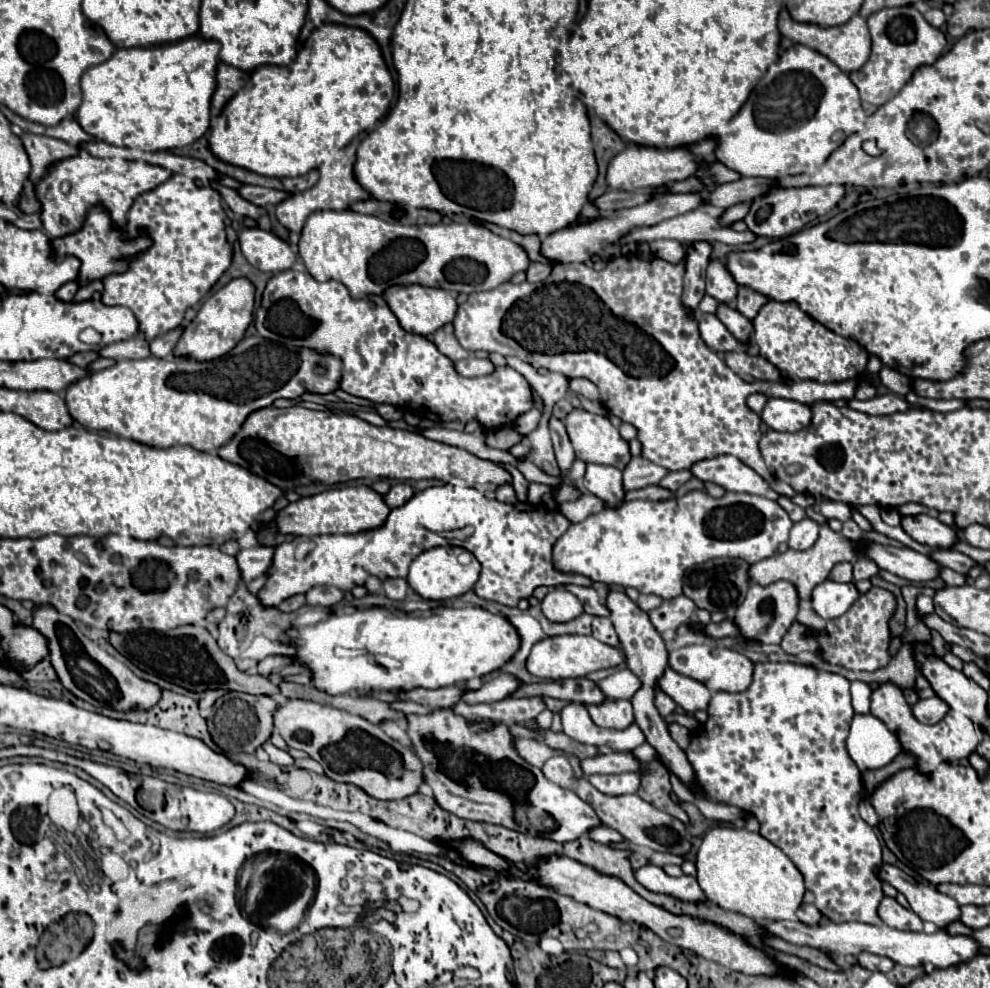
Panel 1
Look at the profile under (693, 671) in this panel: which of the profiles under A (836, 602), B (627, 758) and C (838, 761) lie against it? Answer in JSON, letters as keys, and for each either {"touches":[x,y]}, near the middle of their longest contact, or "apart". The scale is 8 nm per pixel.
{"A":"apart","B":"apart","C":{"touches":[739,691]}}

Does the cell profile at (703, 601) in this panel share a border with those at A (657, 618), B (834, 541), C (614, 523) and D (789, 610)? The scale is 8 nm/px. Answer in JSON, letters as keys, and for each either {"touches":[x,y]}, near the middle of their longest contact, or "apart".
{"A":{"touches":[690,599]},"B":{"touches":[748,575]},"C":{"touches":[707,561]},"D":{"touches":[742,602]}}

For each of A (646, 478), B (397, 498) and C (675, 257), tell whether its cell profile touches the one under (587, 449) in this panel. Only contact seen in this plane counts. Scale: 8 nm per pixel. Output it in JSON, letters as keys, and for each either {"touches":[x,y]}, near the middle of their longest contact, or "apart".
{"A":{"touches":[627,465]},"B":"apart","C":"apart"}

